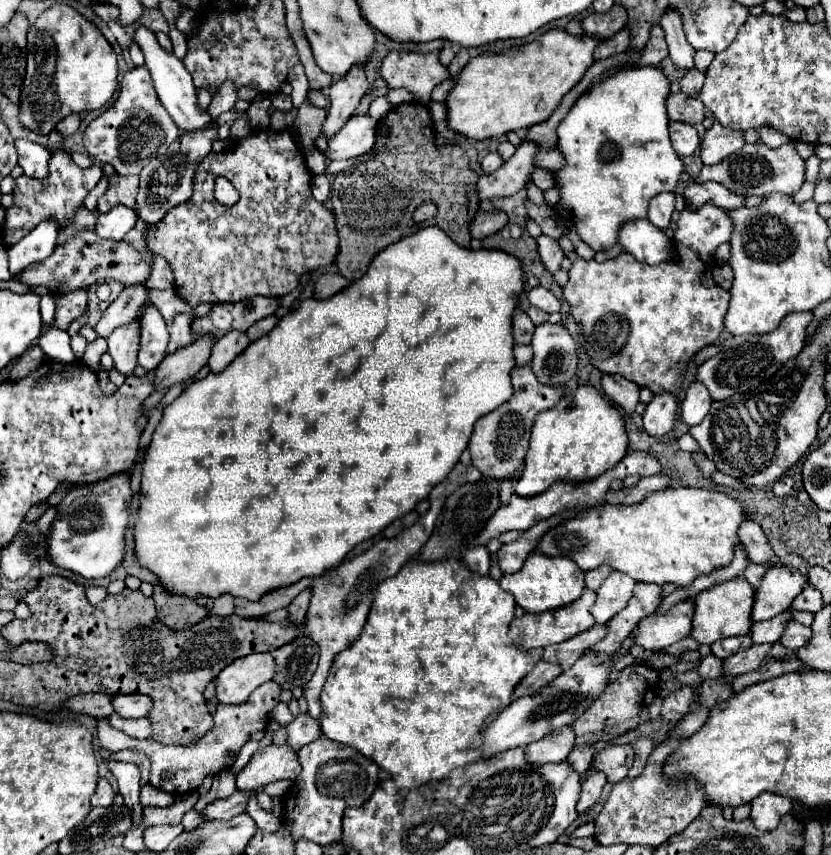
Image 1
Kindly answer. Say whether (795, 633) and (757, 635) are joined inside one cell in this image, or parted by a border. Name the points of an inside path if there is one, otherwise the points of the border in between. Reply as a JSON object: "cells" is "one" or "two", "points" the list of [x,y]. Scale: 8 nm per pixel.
{"cells":"two","points":[[778,642],[779,639],[782,637],[782,634],[784,634],[784,630],[788,627],[788,624],[793,620]]}

